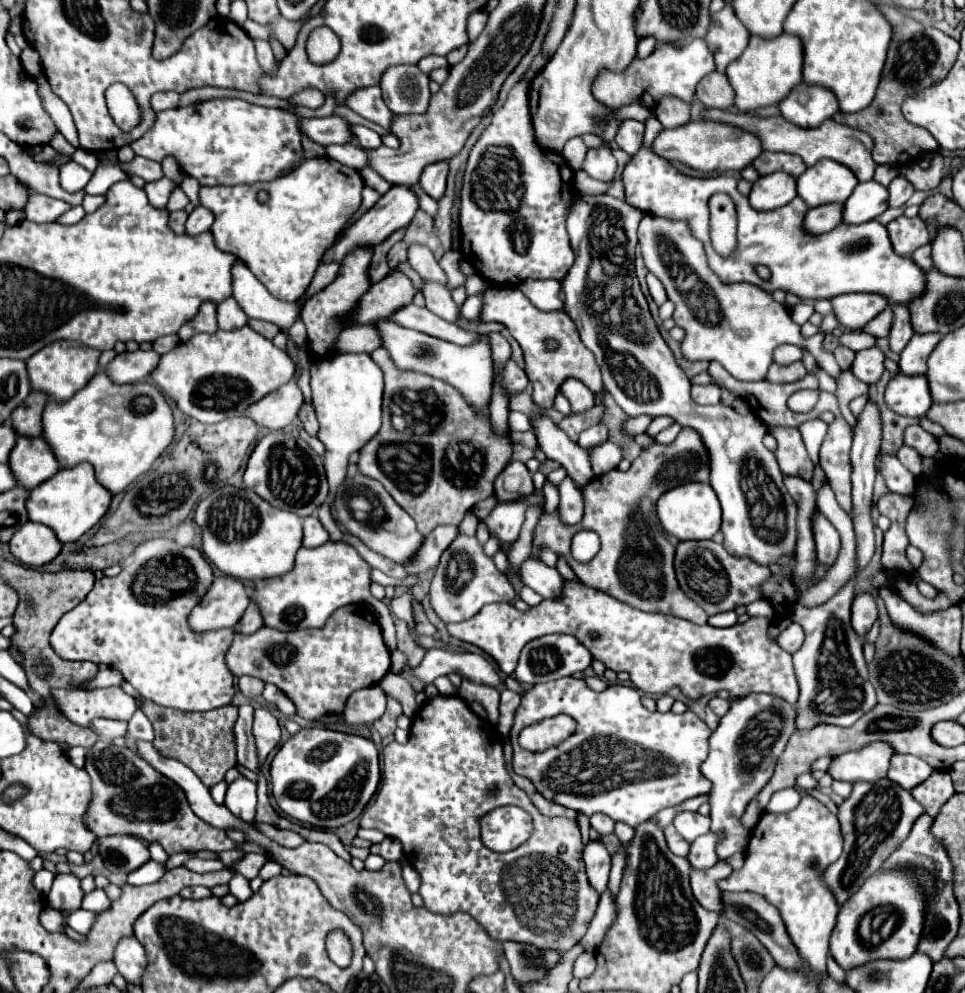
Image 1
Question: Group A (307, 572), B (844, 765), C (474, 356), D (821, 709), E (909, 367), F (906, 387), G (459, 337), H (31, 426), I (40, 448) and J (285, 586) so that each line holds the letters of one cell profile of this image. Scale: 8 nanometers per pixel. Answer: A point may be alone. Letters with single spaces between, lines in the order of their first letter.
A J
B
C
D
E
F
G
H
I

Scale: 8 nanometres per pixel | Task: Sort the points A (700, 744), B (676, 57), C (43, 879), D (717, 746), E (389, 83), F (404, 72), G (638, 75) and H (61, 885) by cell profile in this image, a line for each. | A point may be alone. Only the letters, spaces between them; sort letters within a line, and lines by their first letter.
A
B G
C
D
E F
H

